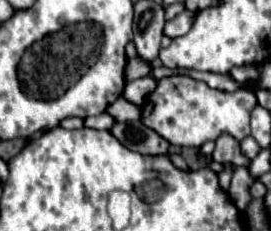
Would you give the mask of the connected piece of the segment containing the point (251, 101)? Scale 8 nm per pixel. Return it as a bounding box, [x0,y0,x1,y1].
[141,74,255,146]

